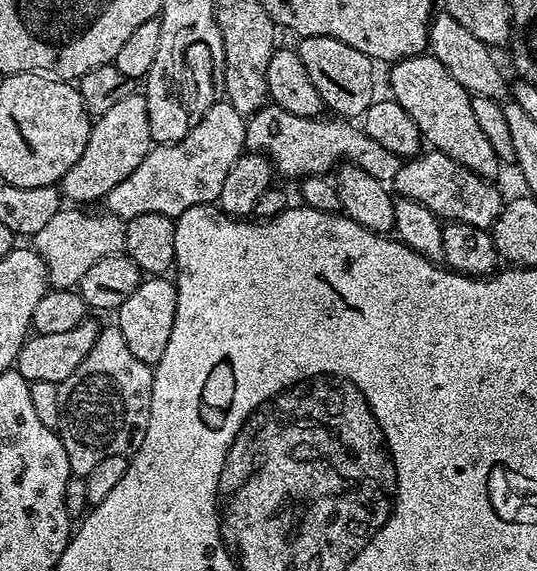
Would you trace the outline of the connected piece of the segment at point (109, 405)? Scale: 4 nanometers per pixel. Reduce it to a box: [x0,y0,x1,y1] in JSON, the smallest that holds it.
[57,326,154,478]

